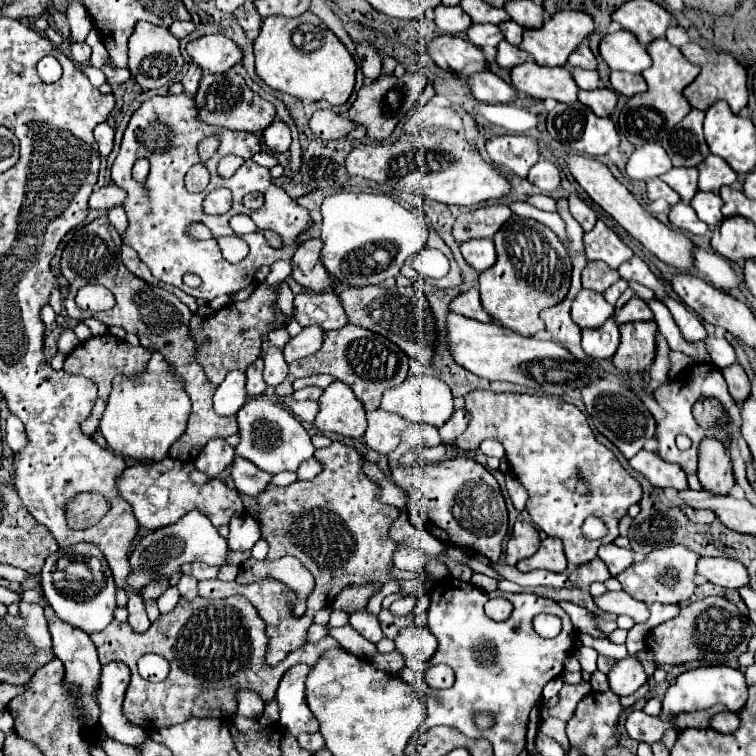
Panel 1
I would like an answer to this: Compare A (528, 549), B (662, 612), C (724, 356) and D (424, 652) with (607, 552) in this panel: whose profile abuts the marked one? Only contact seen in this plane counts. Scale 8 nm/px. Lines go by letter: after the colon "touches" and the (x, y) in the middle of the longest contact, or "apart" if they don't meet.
A: apart
B: apart
C: apart
D: apart

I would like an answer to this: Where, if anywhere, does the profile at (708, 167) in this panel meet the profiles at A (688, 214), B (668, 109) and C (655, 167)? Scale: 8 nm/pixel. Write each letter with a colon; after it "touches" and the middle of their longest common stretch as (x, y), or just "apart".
A: apart
B: apart
C: apart

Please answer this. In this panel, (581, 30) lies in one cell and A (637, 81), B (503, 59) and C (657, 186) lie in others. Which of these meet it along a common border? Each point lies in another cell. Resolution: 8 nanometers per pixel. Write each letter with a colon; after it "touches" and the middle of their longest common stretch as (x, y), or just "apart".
A: apart
B: touches (527, 51)
C: apart

